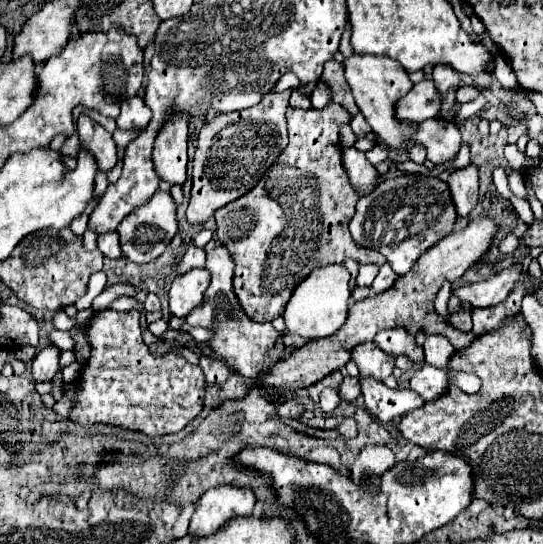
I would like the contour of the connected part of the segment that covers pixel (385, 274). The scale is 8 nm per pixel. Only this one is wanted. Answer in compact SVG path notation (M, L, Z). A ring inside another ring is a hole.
M384 263L384 265L380 267L380 271L378 271L378 275L376 275L374 283L372 283L372 289L374 289L376 293L382 293L382 291L390 289L390 287L394 285L394 281L396 281L396 279L398 279L398 275L396 275L396 273L392 273L392 267L390 267L388 263Z

